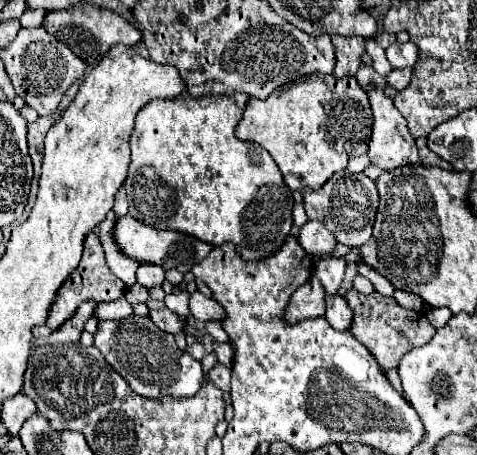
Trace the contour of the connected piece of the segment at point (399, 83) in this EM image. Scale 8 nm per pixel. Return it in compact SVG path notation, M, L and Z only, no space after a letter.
M391 70L387 74L387 84L395 90L403 90L411 80L411 70Z

